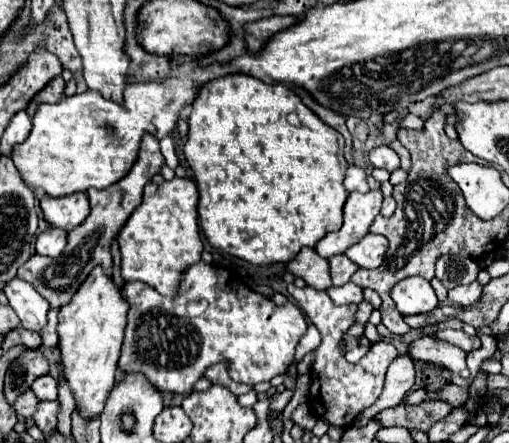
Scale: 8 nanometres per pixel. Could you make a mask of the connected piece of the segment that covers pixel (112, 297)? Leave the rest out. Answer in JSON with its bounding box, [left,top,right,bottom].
[58,268,128,420]

